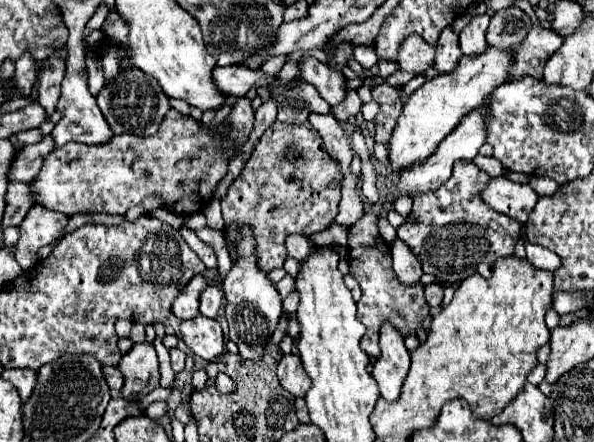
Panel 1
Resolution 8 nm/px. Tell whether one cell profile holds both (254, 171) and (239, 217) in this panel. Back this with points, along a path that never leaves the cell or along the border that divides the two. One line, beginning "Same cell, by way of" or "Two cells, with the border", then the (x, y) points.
Same cell, by way of (249, 206)

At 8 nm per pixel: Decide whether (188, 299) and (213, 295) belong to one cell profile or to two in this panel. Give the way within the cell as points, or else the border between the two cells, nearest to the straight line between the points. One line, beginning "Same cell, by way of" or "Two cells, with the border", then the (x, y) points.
Two cells, with the border (200, 314), (199, 296), (202, 296), (204, 289), (206, 289), (206, 287), (211, 283)

